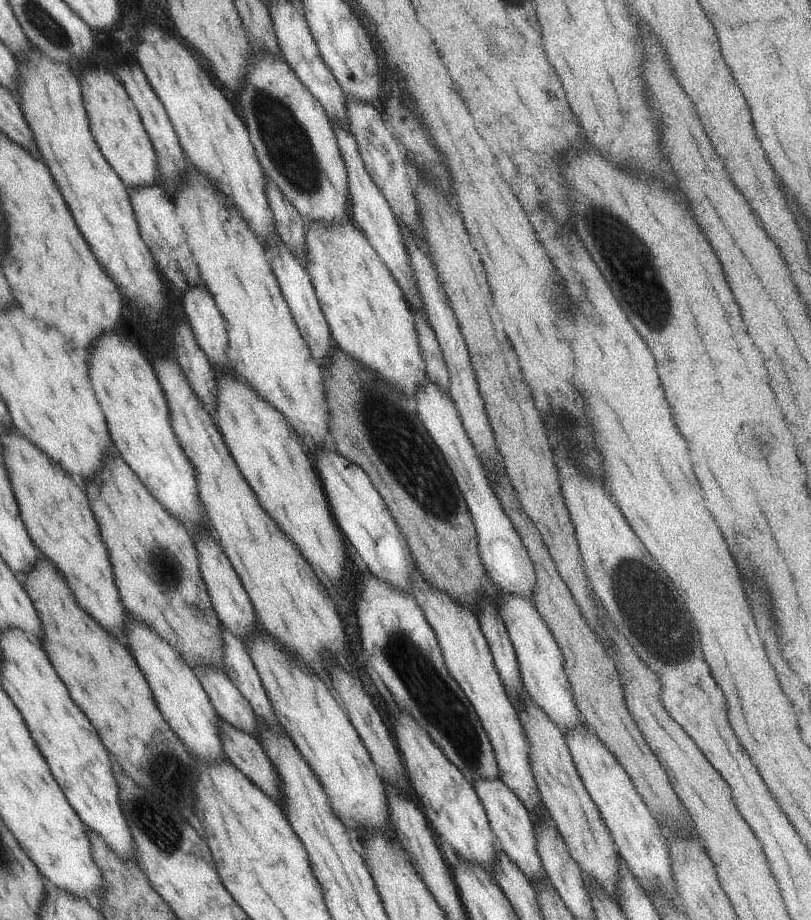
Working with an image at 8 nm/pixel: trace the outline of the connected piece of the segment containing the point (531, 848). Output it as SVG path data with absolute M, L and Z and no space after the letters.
M498 777L479 778L473 782L473 786L486 811L497 850L504 851L520 867L520 870L524 871L533 886L540 879L544 881L545 876L538 856L535 828L533 827L534 818L524 803Z

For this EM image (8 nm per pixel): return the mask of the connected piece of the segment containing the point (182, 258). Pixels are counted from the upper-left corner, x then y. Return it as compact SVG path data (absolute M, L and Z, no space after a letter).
M154 184L133 188L129 191L129 199L134 209L141 237L151 250L155 264L158 264L162 274L168 278L168 282L172 282L172 286L178 288L180 292L200 285L202 280L198 265L187 245L186 233L179 221L174 197L168 196L162 187Z

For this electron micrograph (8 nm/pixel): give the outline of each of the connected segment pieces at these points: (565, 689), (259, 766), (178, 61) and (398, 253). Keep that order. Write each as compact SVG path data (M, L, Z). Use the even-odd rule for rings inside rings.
M499 590L499 613L505 622L517 656L523 690L533 698L545 715L556 723L561 733L565 734L570 729L584 725L581 712L572 698L571 686L564 670L563 654L535 605L526 597L502 593Z
M224 719L219 720L219 735L225 758L273 801L280 803L282 794L279 778L259 740Z
M144 24L138 31L138 41L135 42L135 50L132 54L144 71L150 86L163 102L188 162L192 164L192 168L198 169L216 188L221 190L231 205L242 213L245 221L264 246L267 246L267 242L276 237L273 227L274 219L266 196L265 172L257 159L247 126L234 111L232 102L226 98L222 88L212 82L212 78L208 76L196 59L196 55L194 56L188 47L186 48L182 42L156 24Z
M331 120L331 123L333 124L333 131L335 132L336 140L347 170L348 188L350 196L352 196L352 220L360 230L364 231L366 238L374 247L374 250L378 253L382 262L384 262L388 270L394 275L410 307L424 312L419 292L413 280L413 272L403 241L400 222L397 220L397 216L392 212L391 206L388 204L386 197L382 194L379 186L372 180L370 173L366 170L357 140L353 133L350 132L349 128L343 127L336 121Z

